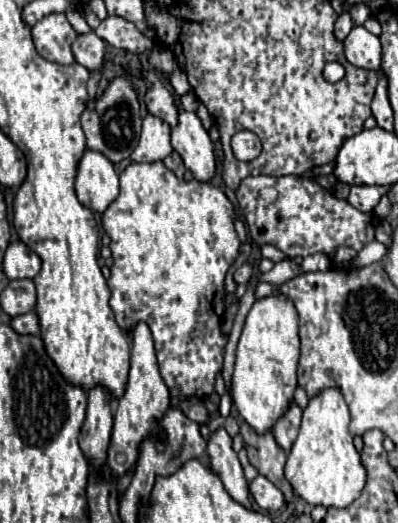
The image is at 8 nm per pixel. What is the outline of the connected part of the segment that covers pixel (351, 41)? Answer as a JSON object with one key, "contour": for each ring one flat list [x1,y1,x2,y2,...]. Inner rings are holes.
{"contour":[[357,26,345,38,345,58,357,66,367,70,379,70,381,66,381,42,377,36,367,32,363,26]]}

